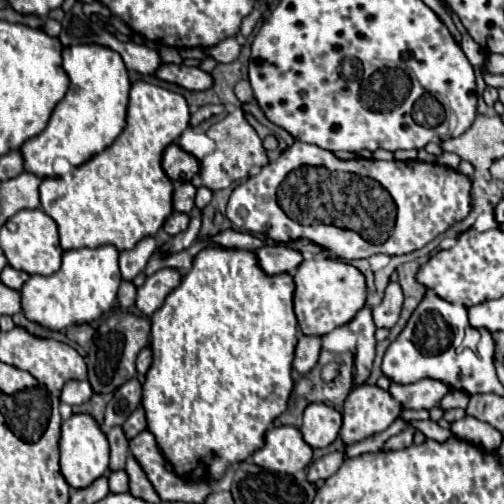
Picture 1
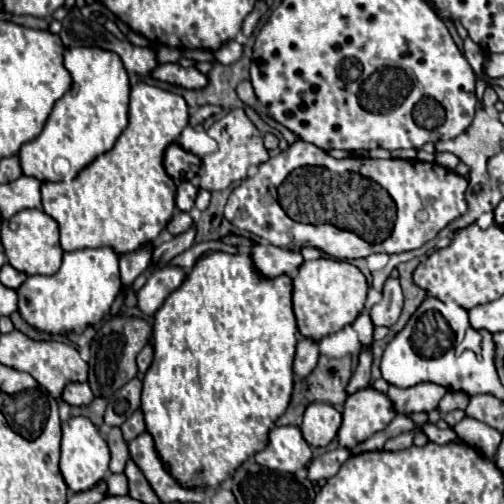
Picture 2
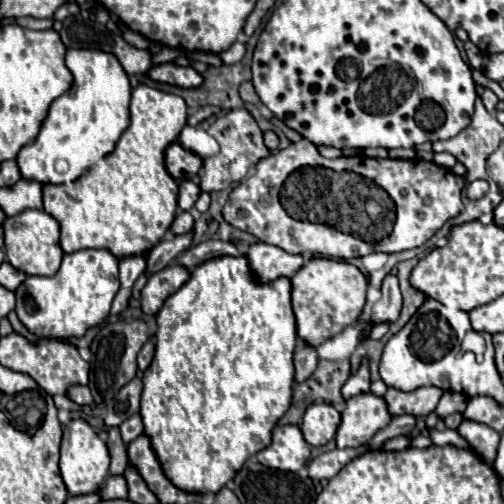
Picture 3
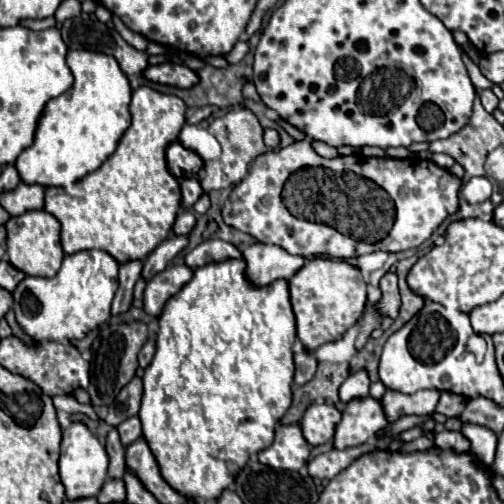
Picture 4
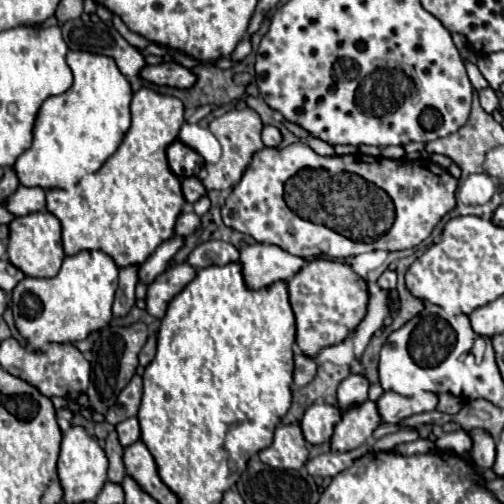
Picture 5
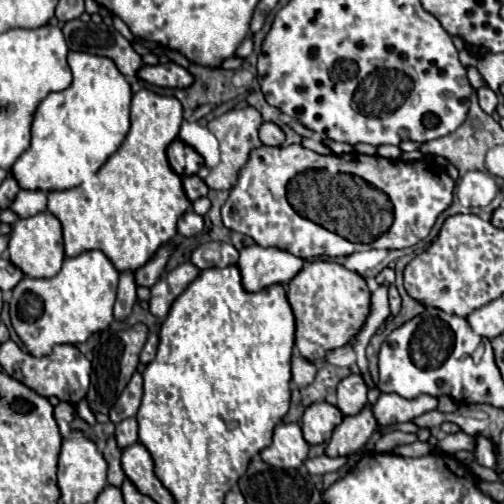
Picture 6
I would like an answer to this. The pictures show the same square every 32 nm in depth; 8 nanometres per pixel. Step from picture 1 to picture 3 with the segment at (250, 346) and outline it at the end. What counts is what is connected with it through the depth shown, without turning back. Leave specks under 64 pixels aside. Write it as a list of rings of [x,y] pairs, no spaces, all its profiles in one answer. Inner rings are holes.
[[[214,256],[206,262],[202,262],[200,266],[196,266],[196,270],[190,274],[190,280],[178,290],[174,292],[164,306],[160,308],[160,312],[156,314],[156,352],[154,352],[154,360],[148,366],[148,370],[144,372],[144,392],[142,392],[142,406],[140,406],[140,414],[144,420],[144,432],[150,436],[152,440],[152,448],[158,456],[158,460],[162,462],[162,468],[166,472],[166,476],[182,490],[188,492],[218,492],[228,480],[232,480],[232,476],[236,474],[236,470],[242,468],[242,464],[256,452],[260,452],[262,448],[266,448],[270,444],[270,432],[274,428],[274,424],[278,422],[278,418],[288,410],[290,406],[290,398],[292,398],[292,382],[294,382],[294,366],[292,366],[292,354],[294,354],[294,346],[296,346],[296,318],[292,312],[292,304],[290,304],[290,290],[292,284],[288,278],[276,278],[266,284],[254,280],[252,268],[248,264],[246,256]]]

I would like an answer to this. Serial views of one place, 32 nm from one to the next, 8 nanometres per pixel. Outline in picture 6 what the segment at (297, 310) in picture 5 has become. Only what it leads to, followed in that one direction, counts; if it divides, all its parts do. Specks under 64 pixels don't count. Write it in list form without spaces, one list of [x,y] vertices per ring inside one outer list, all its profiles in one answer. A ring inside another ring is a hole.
[[[332,260],[308,262],[286,284],[286,294],[296,318],[296,346],[310,362],[322,362],[328,350],[352,342],[370,308],[370,290],[366,280]]]

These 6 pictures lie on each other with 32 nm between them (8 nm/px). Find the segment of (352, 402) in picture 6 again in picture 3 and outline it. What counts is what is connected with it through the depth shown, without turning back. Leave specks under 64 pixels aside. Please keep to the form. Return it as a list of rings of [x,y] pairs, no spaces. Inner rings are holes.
[[[362,358],[360,368],[356,370],[354,376],[348,378],[348,382],[342,388],[342,396],[348,400],[356,396],[356,392],[368,392],[370,388],[370,370],[368,370],[368,358]]]

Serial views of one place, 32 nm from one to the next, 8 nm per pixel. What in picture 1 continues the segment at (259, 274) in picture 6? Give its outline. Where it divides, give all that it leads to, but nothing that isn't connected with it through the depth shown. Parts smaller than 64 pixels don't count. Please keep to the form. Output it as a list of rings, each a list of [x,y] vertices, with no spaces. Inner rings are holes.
[[[264,246],[256,250],[256,256],[260,260],[260,266],[268,274],[280,274],[280,272],[296,274],[296,268],[302,262],[302,254],[286,246]]]

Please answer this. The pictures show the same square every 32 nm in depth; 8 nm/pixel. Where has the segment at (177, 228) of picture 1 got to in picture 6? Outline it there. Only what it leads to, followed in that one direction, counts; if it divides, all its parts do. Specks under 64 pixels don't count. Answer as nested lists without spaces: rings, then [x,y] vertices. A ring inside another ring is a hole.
[[[188,210],[186,214],[182,214],[182,218],[178,220],[178,234],[182,236],[194,236],[202,230],[202,216],[198,216],[196,212]]]

